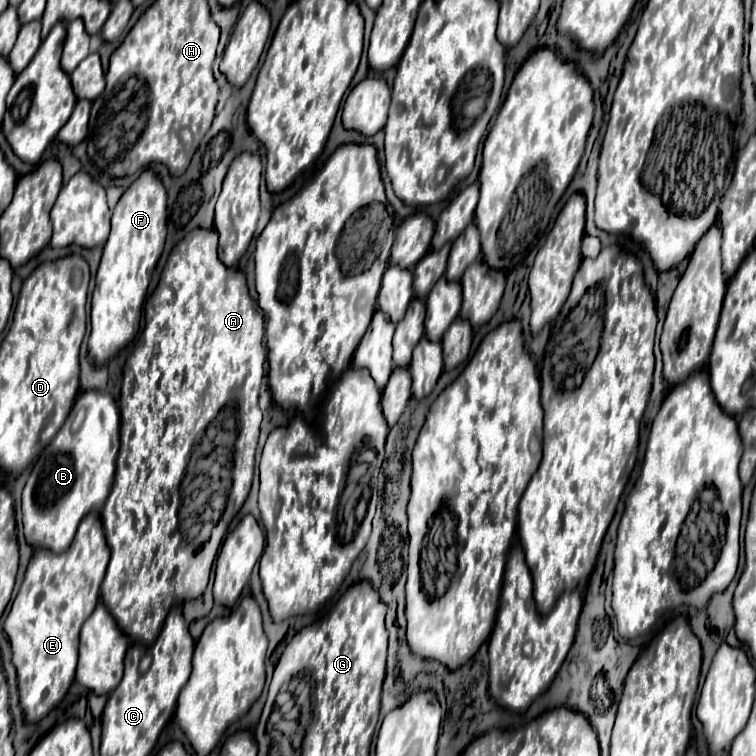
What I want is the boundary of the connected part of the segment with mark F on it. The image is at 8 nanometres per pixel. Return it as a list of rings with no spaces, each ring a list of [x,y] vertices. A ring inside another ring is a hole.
[[[147,168],[123,192],[113,216],[111,234],[105,242],[101,264],[97,270],[95,290],[91,298],[91,338],[89,356],[97,364],[105,364],[123,346],[127,346],[141,324],[141,308],[151,280],[151,272],[163,252],[167,236],[167,192],[159,176]]]

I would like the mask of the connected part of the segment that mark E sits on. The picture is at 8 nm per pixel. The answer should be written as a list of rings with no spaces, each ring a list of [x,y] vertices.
[[[95,510],[87,514],[87,518],[83,518],[75,534],[75,542],[63,554],[51,554],[51,550],[45,550],[45,548],[37,548],[33,552],[27,564],[21,588],[3,624],[3,630],[7,632],[11,648],[13,648],[13,664],[17,668],[17,678],[19,678],[19,696],[21,696],[19,702],[21,702],[27,722],[39,722],[67,694],[75,678],[79,630],[81,630],[81,624],[91,616],[97,604],[99,586],[105,576],[107,562],[109,562],[109,546],[105,542],[101,518]]]

